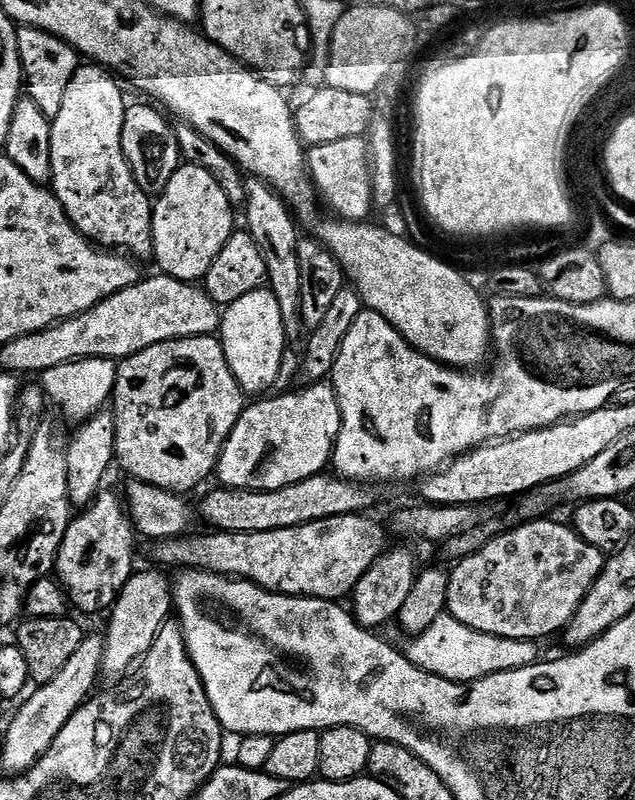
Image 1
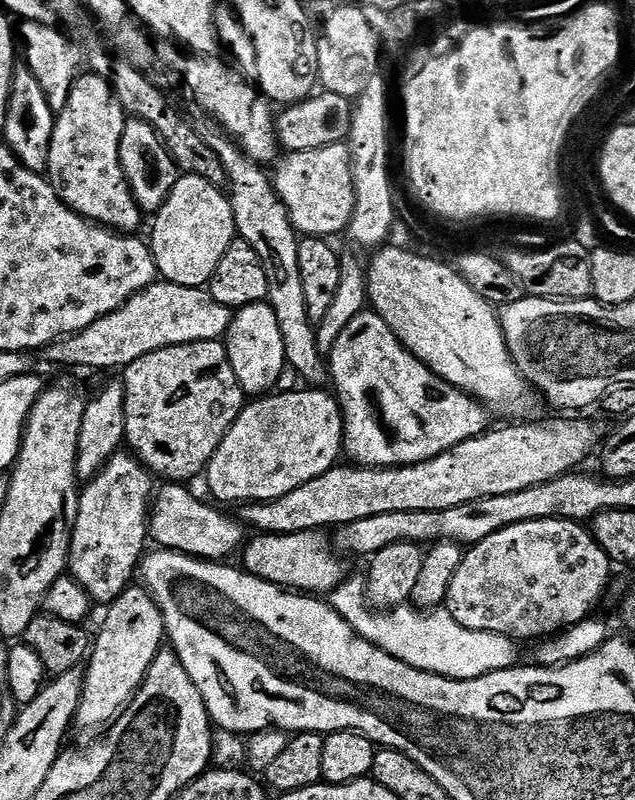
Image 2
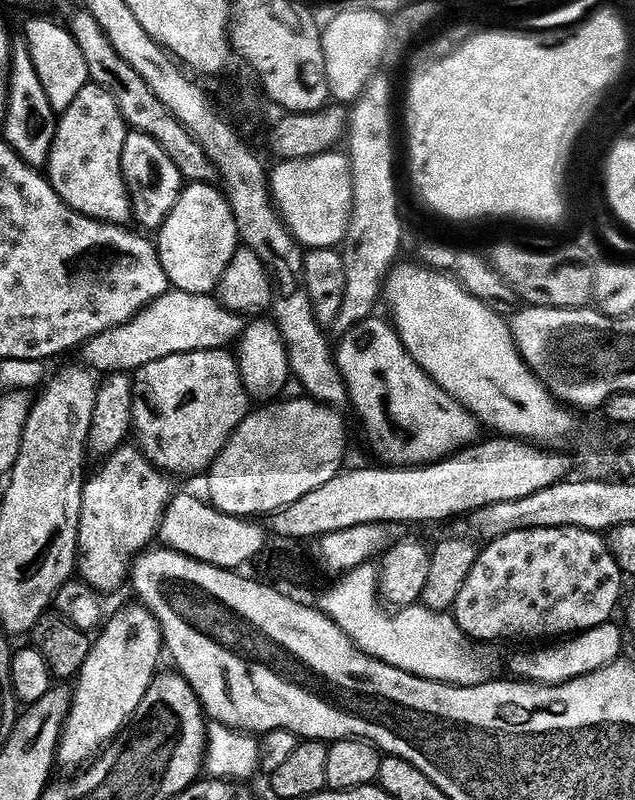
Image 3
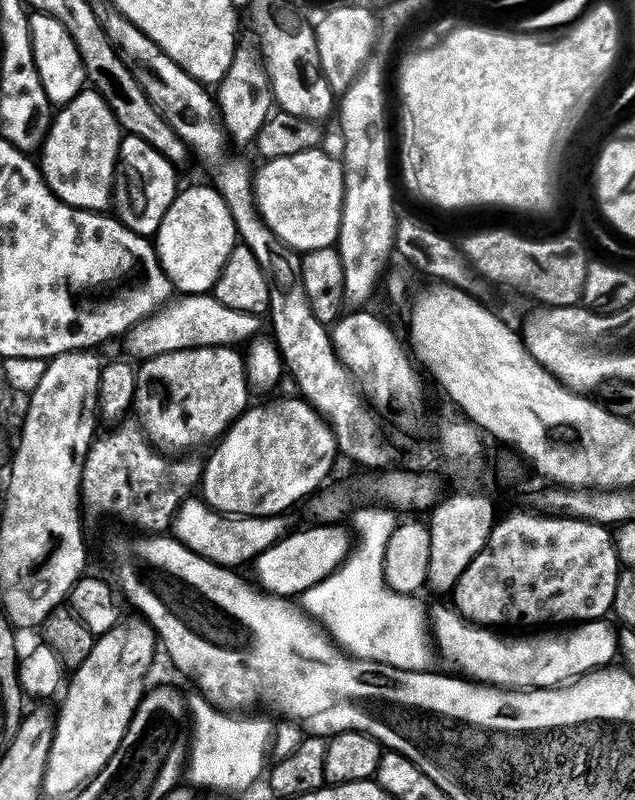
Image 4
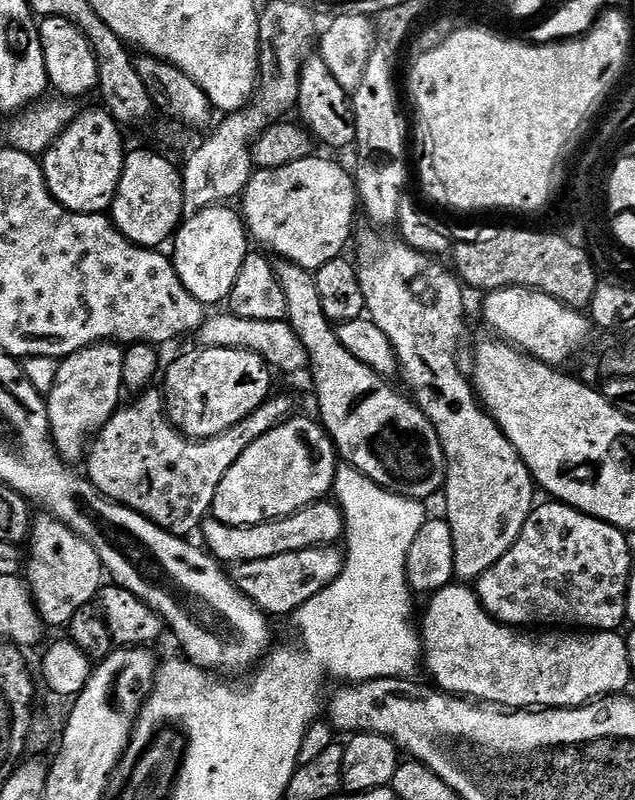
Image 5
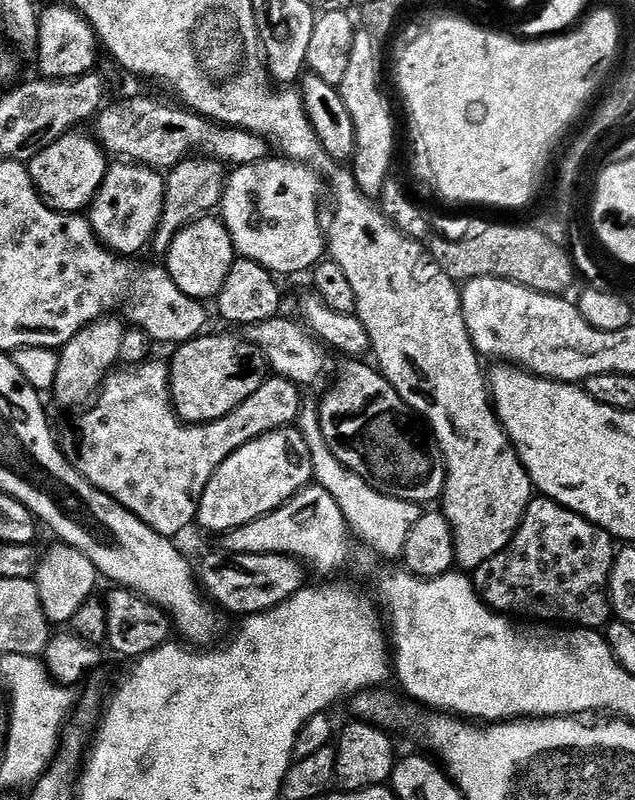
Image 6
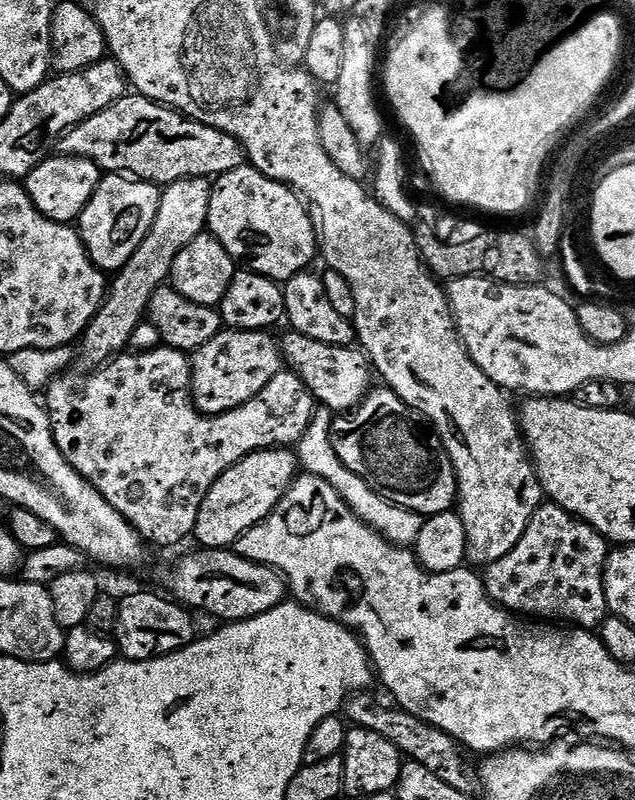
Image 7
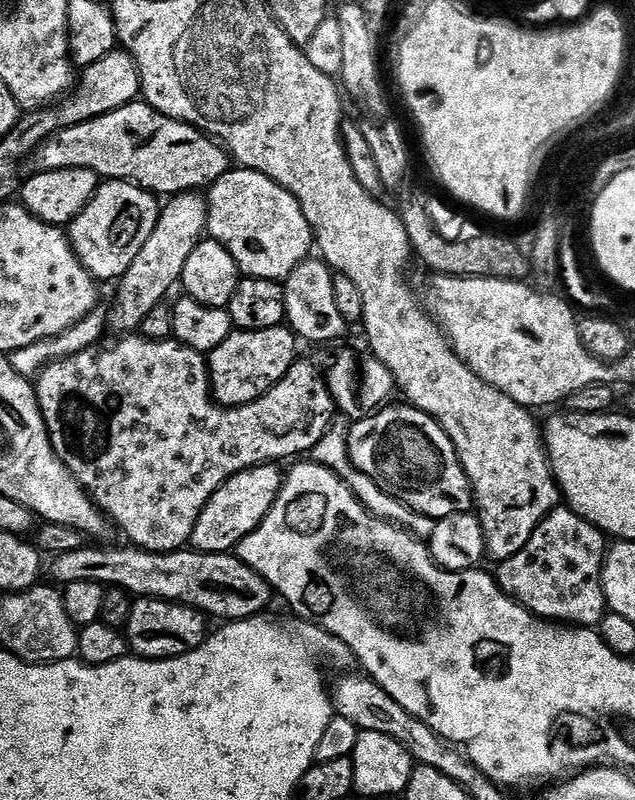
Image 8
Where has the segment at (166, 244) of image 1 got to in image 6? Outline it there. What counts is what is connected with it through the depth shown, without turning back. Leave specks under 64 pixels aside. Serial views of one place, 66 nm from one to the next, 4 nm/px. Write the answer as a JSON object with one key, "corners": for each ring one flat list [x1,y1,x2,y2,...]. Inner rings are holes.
{"corners":[[199,219,189,227,183,228,174,236,166,252,168,275,186,295,201,302,211,301,220,295,232,265,238,259,236,247,232,244,232,236,228,232,228,227,224,225,223,219,212,219]]}

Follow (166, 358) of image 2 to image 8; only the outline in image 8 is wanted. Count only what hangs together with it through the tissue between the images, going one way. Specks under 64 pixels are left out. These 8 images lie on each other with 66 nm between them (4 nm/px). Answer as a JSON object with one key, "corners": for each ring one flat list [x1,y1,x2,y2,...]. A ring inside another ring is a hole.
{"corners":[[287,326,257,332,234,330,226,342,222,342,206,356,216,403,226,408,240,408,267,394,297,363,296,344,298,337]]}

